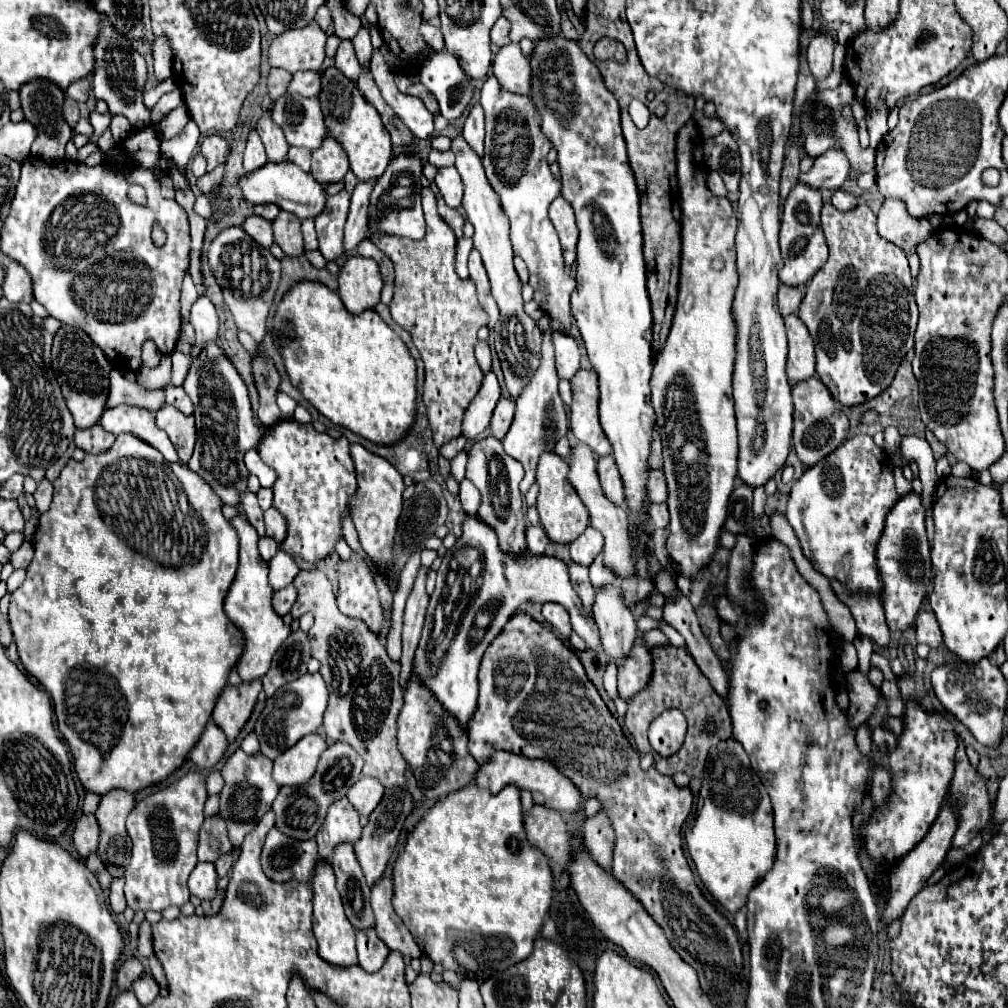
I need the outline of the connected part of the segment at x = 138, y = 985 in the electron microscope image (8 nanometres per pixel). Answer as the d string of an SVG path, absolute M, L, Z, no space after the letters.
M144 971L144 973L132 983L132 991L136 993L136 997L138 997L138 1001L140 1001L142 1005L148 1005L148 1003L152 1003L152 1001L158 997L160 987L158 987L158 983L154 981L152 973Z

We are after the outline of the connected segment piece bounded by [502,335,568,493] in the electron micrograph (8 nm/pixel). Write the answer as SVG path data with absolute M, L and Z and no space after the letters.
M544 335L542 363L540 363L534 379L524 387L524 391L516 399L516 415L514 415L512 427L506 433L506 437L502 439L504 451L508 451L510 457L514 457L516 461L520 461L524 471L526 471L526 475L524 475L524 479L520 483L522 493L526 493L530 489L530 485L534 483L538 457L544 451L552 451L556 441L560 437L564 437L566 431L568 431L568 419L566 419L564 403L562 403L562 399L558 395L558 375L556 375L556 367L554 367L554 349L552 349L550 337Z

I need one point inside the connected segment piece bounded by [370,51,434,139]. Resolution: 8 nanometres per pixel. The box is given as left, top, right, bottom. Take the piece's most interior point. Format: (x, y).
(412, 112)

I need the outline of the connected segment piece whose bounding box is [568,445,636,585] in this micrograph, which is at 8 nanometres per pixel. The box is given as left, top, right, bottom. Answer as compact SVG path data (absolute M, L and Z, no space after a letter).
M574 445L570 453L572 453L572 461L570 461L568 479L576 487L582 503L586 505L586 509L590 513L590 525L596 531L600 531L602 537L604 537L604 547L602 547L604 565L614 573L616 585L622 585L628 577L636 577L636 571L634 571L634 563L636 563L634 561L634 547L632 547L630 529L628 529L628 523L626 523L626 511L622 507L616 507L602 493L602 487L600 487L598 475L596 475L596 455L592 453L592 449L588 445Z

